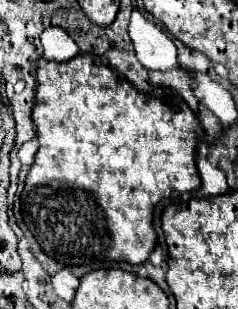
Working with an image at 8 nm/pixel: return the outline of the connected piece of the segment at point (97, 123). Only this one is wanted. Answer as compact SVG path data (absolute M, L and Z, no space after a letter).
M81 53L81 55L77 55L65 63L39 59L35 99L37 99L37 107L33 109L33 123L37 123L39 151L35 153L35 163L27 175L27 183L25 183L25 189L21 193L21 205L23 205L21 213L23 213L25 225L29 227L33 237L39 241L41 249L49 257L63 263L65 267L91 265L91 263L103 263L103 261L119 261L121 257L123 257L123 261L129 261L135 265L145 263L149 259L151 251L155 249L155 243L157 243L157 233L153 229L155 205L163 197L171 197L173 187L177 187L177 193L189 193L189 191L195 191L201 187L201 179L199 179L199 171L197 171L197 163L195 163L195 151L197 151L199 141L203 139L203 127L201 127L197 115L187 107L187 103L183 99L179 99L177 93L175 93L175 103L169 103L169 105L167 105L165 97L157 95L157 99L149 99L149 97L141 95L135 87L131 87L129 81L125 81L111 67L107 67L101 61L101 57L87 55L87 53Z

